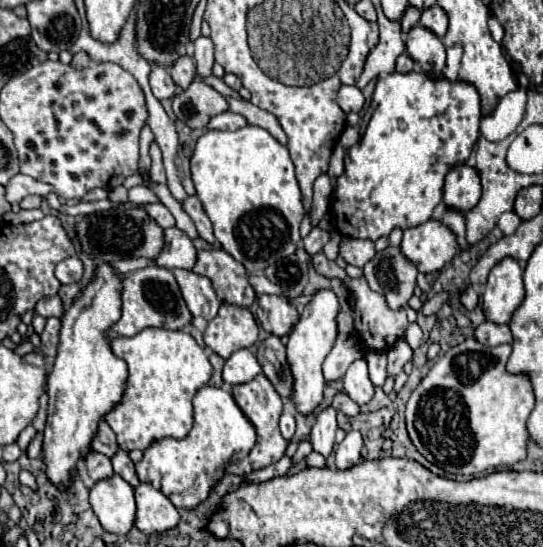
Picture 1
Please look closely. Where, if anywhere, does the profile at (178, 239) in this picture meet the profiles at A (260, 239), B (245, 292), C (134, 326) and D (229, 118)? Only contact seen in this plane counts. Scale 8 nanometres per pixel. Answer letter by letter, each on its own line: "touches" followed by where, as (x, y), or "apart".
A: apart
B: touches (195, 261)
C: touches (163, 268)
D: apart

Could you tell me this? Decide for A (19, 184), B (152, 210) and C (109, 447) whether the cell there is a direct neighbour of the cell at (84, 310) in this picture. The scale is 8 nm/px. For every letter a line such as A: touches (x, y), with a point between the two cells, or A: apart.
A: apart
B: apart
C: touches (94, 433)

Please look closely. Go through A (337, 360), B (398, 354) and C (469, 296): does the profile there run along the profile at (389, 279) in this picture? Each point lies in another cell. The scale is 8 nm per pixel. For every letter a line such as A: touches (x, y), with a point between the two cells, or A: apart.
A: apart
B: apart
C: apart

